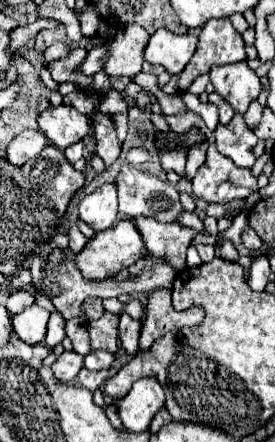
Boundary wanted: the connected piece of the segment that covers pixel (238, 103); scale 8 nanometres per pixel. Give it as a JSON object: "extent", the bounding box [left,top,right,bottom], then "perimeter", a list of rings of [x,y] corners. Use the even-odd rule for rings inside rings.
{"extent":[211,60,259,112],"perimeter":[[[247,60],[239,64],[225,64],[211,68],[211,82],[215,92],[221,94],[237,112],[245,112],[249,102],[259,96],[259,76],[247,66]]]}

